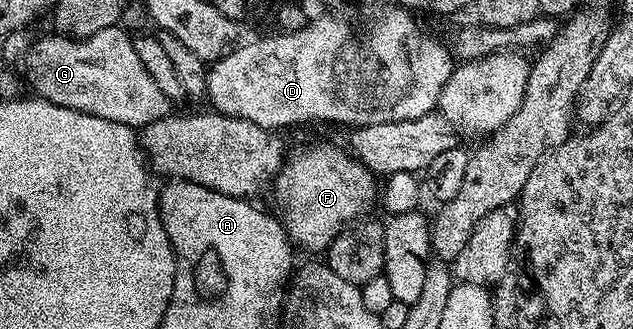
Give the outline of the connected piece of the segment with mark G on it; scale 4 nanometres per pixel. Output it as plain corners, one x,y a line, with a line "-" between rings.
113,26
98,30
98,34
73,39
71,36
51,34
27,45
28,57
24,60
24,68
28,71
28,84
39,99
49,100
58,106
66,106
70,110
78,110
86,114
94,114
98,118
110,118
110,122
125,124
128,128
139,130
150,122
158,122
158,118
169,115
170,102
154,78
146,74
146,66
138,62
138,54
134,54
132,36
124,28

